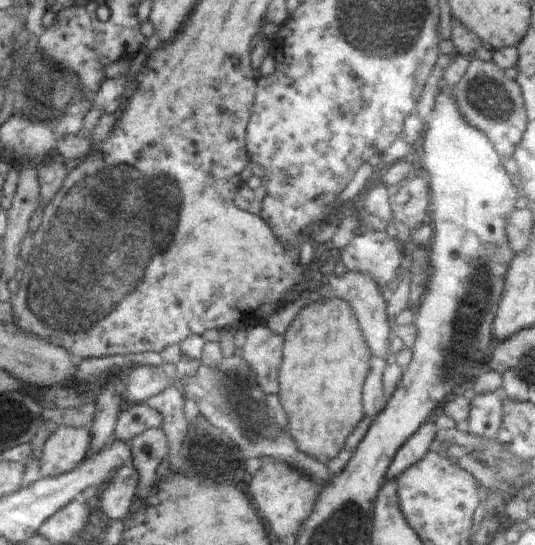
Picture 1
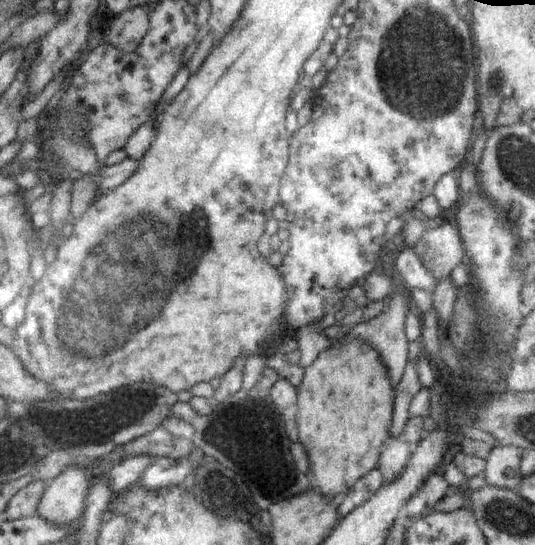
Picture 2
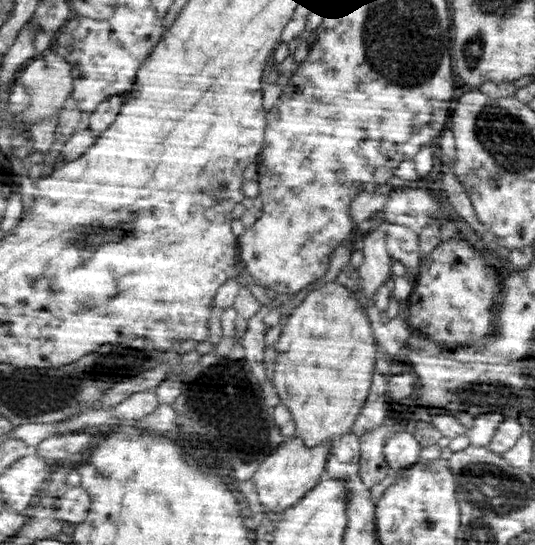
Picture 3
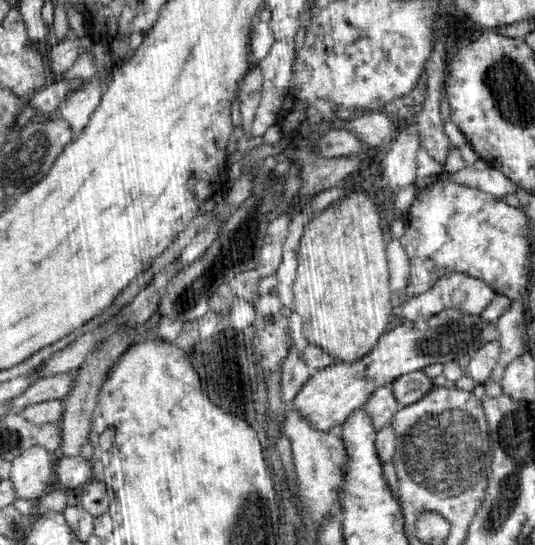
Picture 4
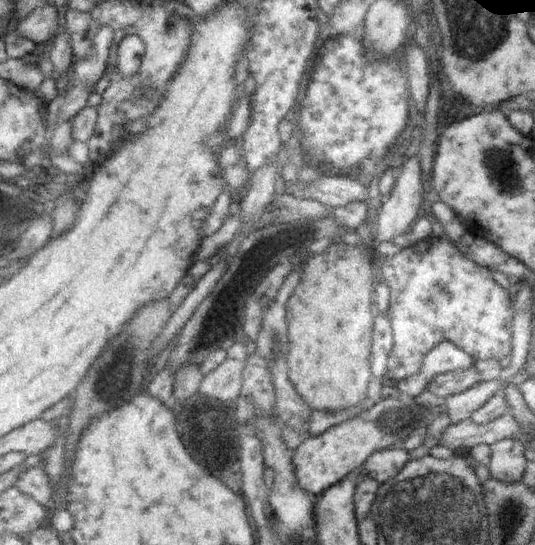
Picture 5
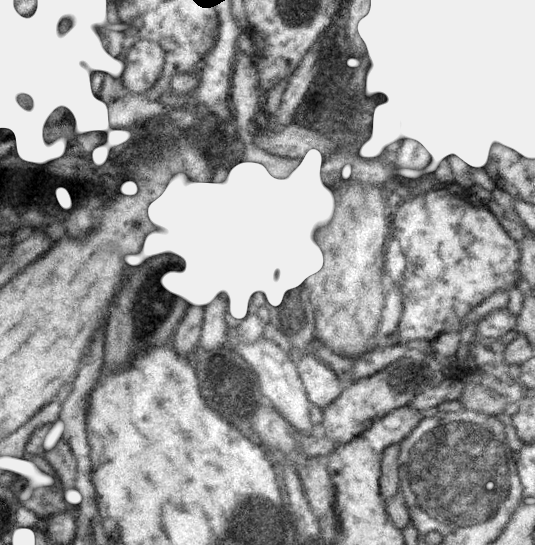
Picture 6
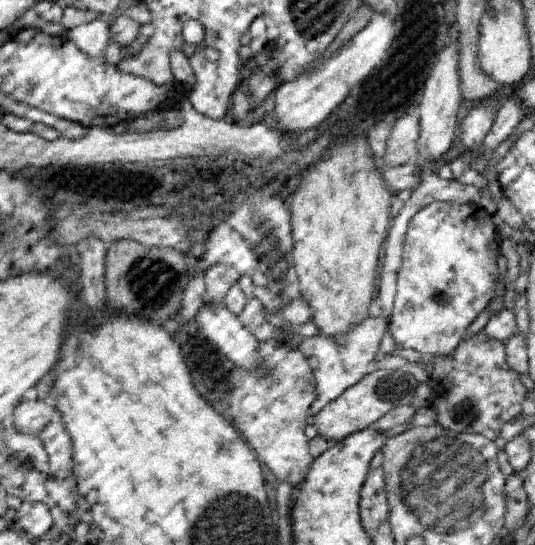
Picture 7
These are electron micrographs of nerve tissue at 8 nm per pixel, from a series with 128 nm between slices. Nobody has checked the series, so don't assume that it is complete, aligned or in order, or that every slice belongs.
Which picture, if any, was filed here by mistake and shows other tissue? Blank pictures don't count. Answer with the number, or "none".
none

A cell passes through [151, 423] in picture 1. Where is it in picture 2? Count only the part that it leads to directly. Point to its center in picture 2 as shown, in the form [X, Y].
[128, 472]

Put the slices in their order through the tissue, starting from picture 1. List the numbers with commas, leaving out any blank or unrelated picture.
1, 2, 3, 4, 5, 6, 7

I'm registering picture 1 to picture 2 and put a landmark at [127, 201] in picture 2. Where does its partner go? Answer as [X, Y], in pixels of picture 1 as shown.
[100, 165]

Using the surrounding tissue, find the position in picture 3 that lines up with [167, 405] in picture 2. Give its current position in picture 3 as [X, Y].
[140, 370]

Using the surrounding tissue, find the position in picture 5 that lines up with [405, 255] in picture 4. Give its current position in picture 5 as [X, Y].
[390, 328]

